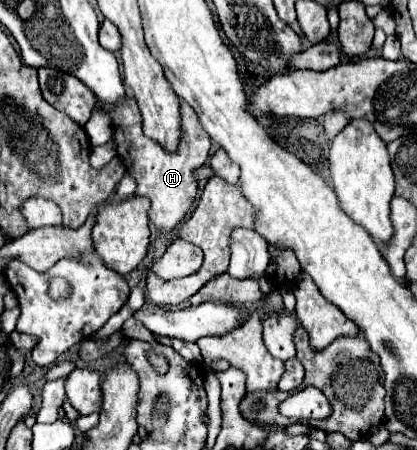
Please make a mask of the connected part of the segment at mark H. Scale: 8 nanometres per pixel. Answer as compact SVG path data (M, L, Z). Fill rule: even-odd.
M133 97L119 103L115 107L115 111L111 113L113 131L115 131L113 137L117 139L117 145L119 145L119 157L123 159L127 173L131 173L137 179L135 193L151 199L149 219L157 229L165 229L165 231L173 231L183 221L189 207L193 205L193 199L197 195L197 181L193 177L193 169L201 167L207 161L209 145L211 145L209 135L205 133L205 129L201 129L197 115L193 113L193 109L189 109L189 105L185 105L185 101L181 101L181 113L183 113L181 149L173 155L163 151L161 145L157 145L155 141L151 141L149 137L143 135L141 113L139 113Z

